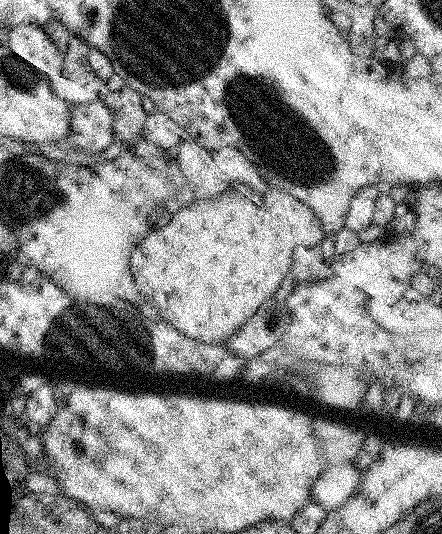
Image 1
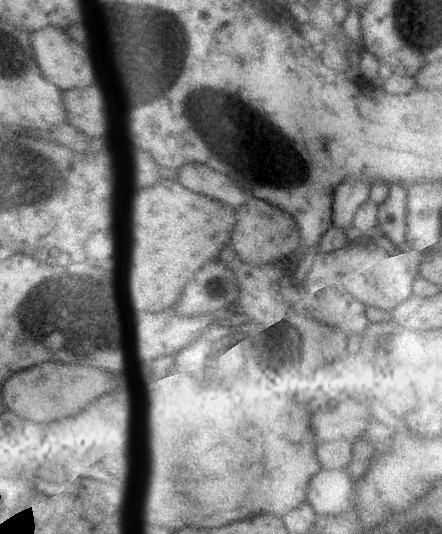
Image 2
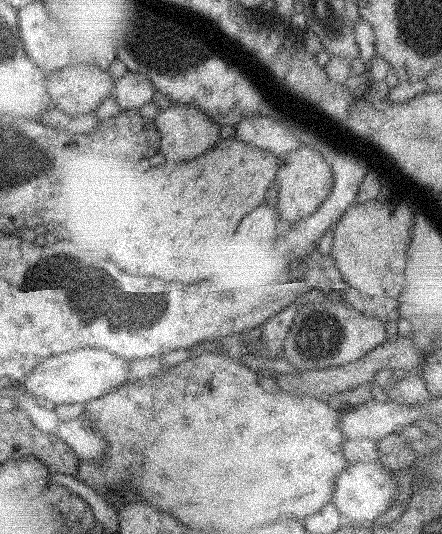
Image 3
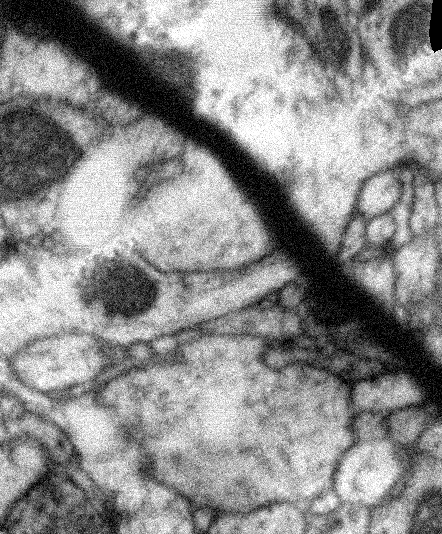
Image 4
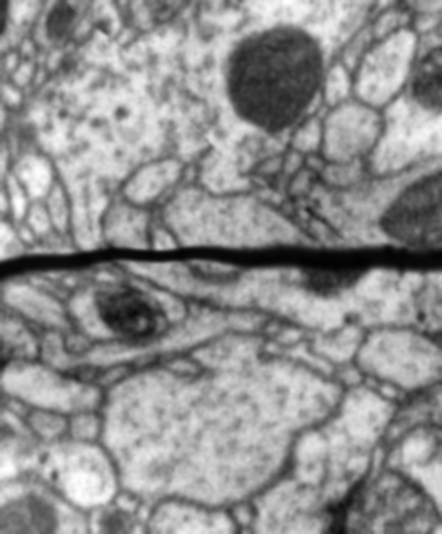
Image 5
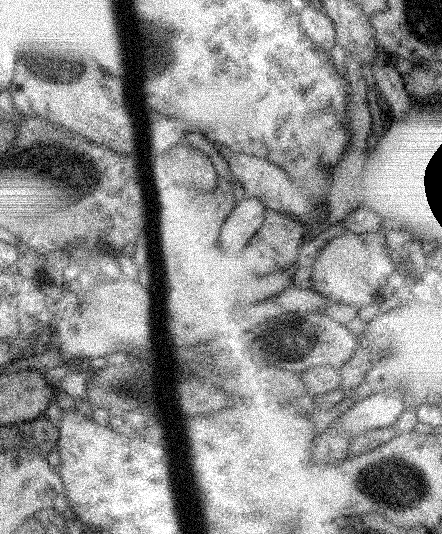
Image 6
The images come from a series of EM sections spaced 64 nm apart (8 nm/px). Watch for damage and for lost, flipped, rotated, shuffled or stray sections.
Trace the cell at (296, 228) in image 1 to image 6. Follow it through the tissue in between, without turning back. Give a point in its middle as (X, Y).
(273, 248)

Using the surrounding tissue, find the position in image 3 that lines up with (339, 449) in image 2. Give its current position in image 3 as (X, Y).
(362, 447)

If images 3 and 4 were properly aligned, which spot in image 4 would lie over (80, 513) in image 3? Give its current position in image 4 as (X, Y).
(74, 500)

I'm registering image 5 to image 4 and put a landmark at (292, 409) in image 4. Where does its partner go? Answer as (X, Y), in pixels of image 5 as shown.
(165, 411)

